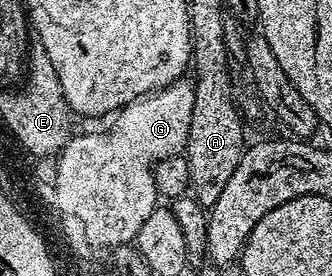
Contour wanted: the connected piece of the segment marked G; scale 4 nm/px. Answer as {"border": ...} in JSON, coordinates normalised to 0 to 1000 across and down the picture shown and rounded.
{"border":[[[539,286],[506,319],[380,377],[349,409],[340,464],[319,478],[223,489],[169,569],[184,732],[208,750],[241,837],[247,826],[319,906],[410,873],[419,819],[476,750],[464,598],[560,547],[587,348],[584,308],[566,286]]]}

